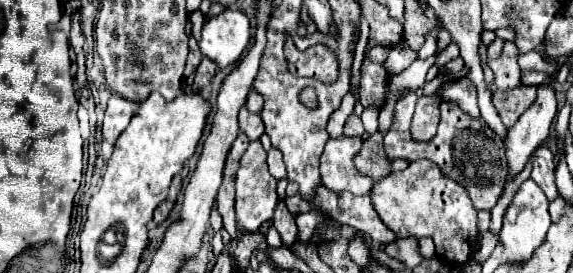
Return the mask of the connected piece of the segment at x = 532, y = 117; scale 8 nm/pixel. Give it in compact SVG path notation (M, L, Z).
M557 71L547 73L549 81L537 85L537 99L527 109L521 119L509 129L505 147L507 147L507 161L509 161L509 175L519 173L529 155L549 137L551 123L557 115L557 97L555 97L555 77Z

